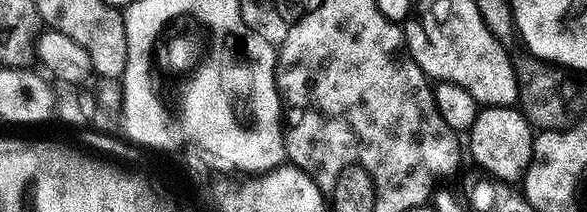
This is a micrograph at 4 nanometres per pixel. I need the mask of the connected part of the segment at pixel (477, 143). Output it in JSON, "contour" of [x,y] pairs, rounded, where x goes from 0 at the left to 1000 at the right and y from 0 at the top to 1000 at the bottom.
{"contour":[[[828,500],[814,514],[809,585],[796,623],[796,726],[807,745],[835,844],[881,868],[894,835],[908,731],[910,599],[901,590],[886,514],[874,500]]]}

